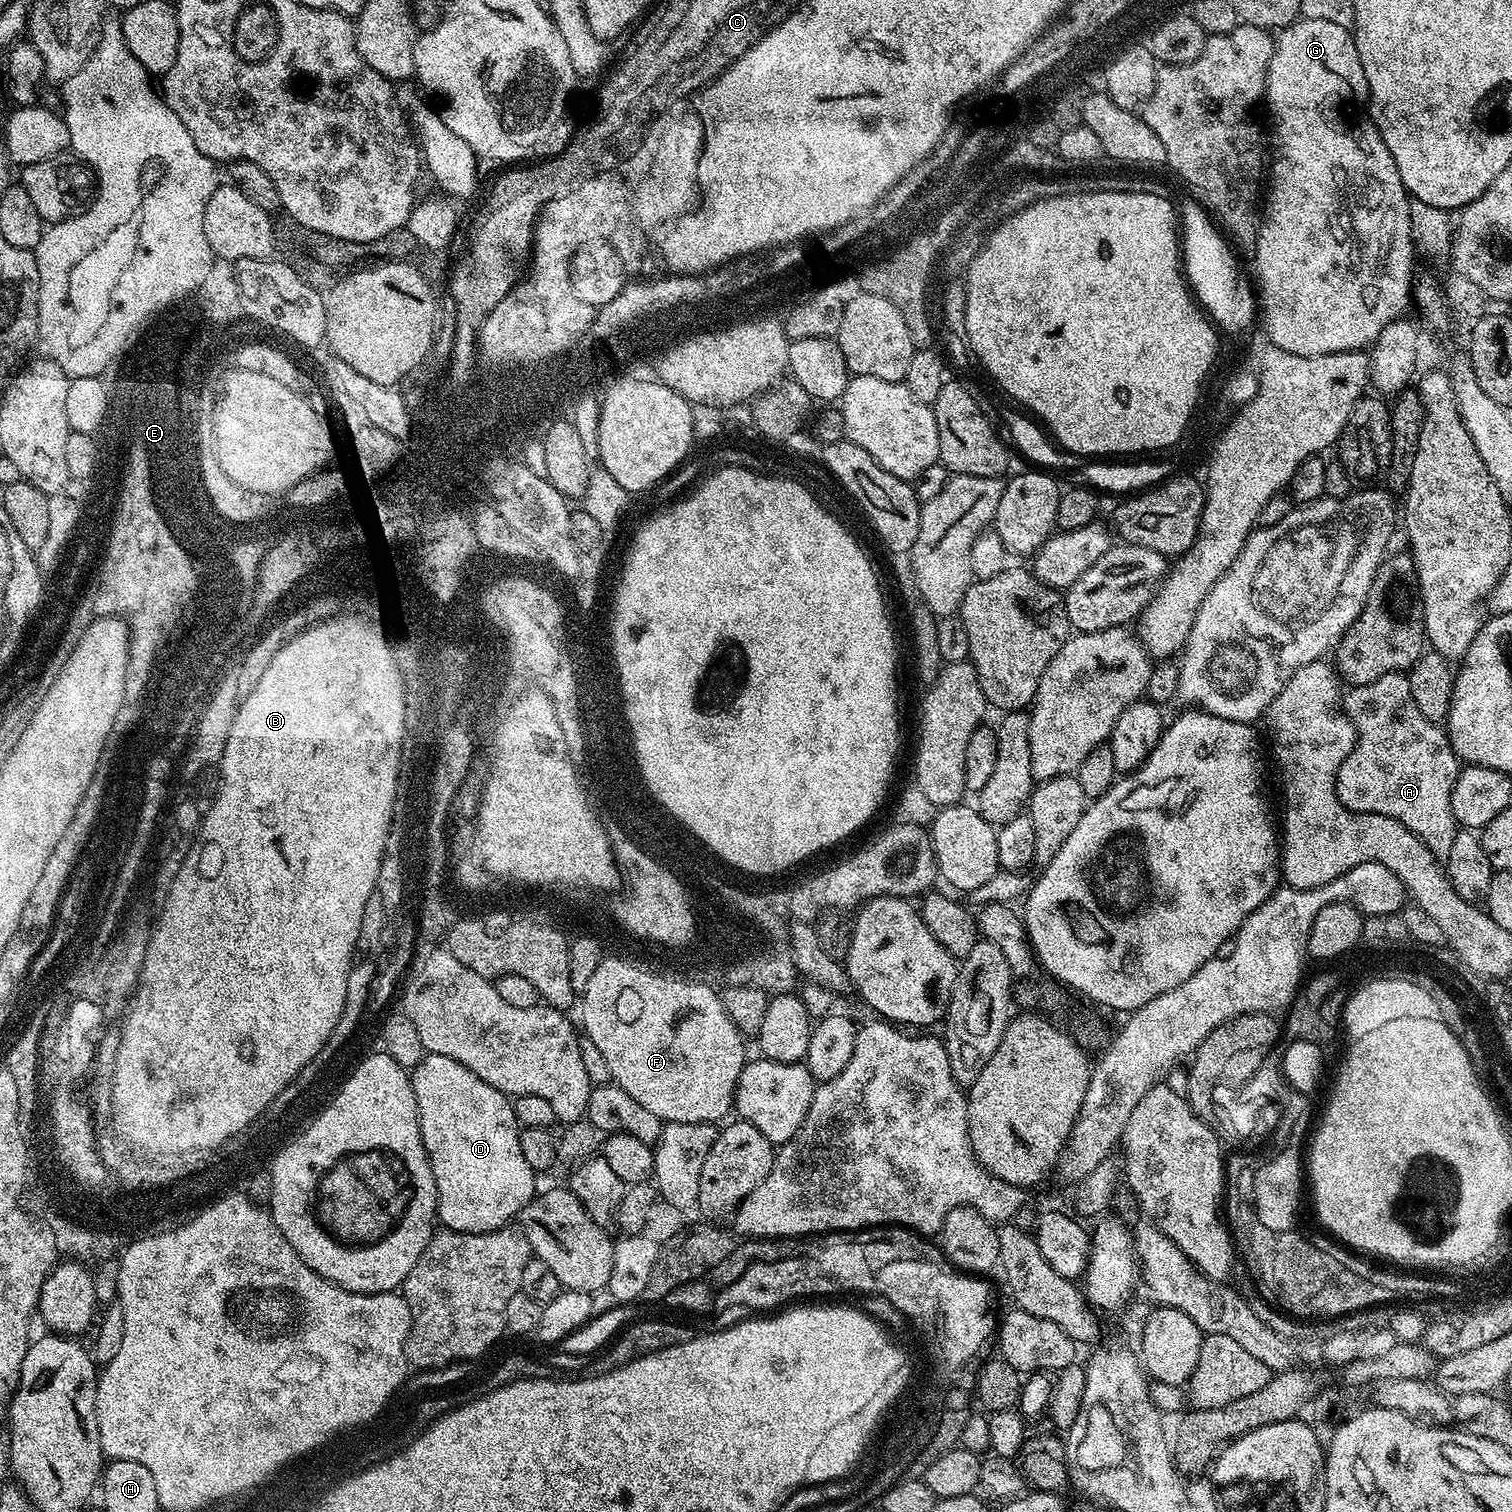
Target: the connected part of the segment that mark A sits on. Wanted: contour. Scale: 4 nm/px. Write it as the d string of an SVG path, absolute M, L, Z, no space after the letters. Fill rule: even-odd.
M1395 672L1369 684L1349 687L1342 696L1342 711L1354 726L1356 745L1348 757L1340 761L1336 775L1338 798L1352 812L1382 814L1402 822L1402 826L1416 835L1437 858L1448 857L1458 831L1454 810L1450 810L1450 794L1454 794L1454 782L1462 764L1448 741L1447 731L1441 725L1430 722L1430 718L1418 710L1414 694L1410 694L1407 675Z

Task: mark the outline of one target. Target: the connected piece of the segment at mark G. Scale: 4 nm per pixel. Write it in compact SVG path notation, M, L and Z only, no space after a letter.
M1298 18L1287 28L1283 29L1275 37L1276 49L1270 60L1268 67L1268 81L1264 87L1264 96L1266 97L1266 104L1268 100L1268 112L1272 115L1272 144L1276 149L1271 149L1270 156L1270 176L1272 172L1272 181L1267 181L1266 184L1266 203L1262 208L1262 223L1256 234L1256 243L1254 251L1256 251L1256 280L1258 285L1258 312L1262 317L1264 316L1264 332L1268 335L1267 343L1273 348L1281 348L1290 354L1302 354L1303 356L1313 356L1314 354L1334 354L1335 352L1358 352L1367 349L1378 338L1378 334L1382 334L1382 330L1386 330L1386 326L1390 322L1401 319L1405 315L1404 312L1413 303L1413 285L1414 275L1412 276L1412 267L1416 264L1416 256L1418 257L1418 249L1414 243L1412 235L1412 223L1410 222L1410 206L1408 201L1410 199L1408 191L1404 189L1402 178L1398 174L1398 166L1394 166L1394 158L1390 158L1390 150L1386 150L1386 142L1382 142L1380 132L1373 124L1371 115L1366 111L1366 74L1362 70L1362 62L1358 58L1358 50L1356 49L1356 42L1353 33L1349 29L1338 26L1334 22L1322 22L1321 20L1305 20Z

